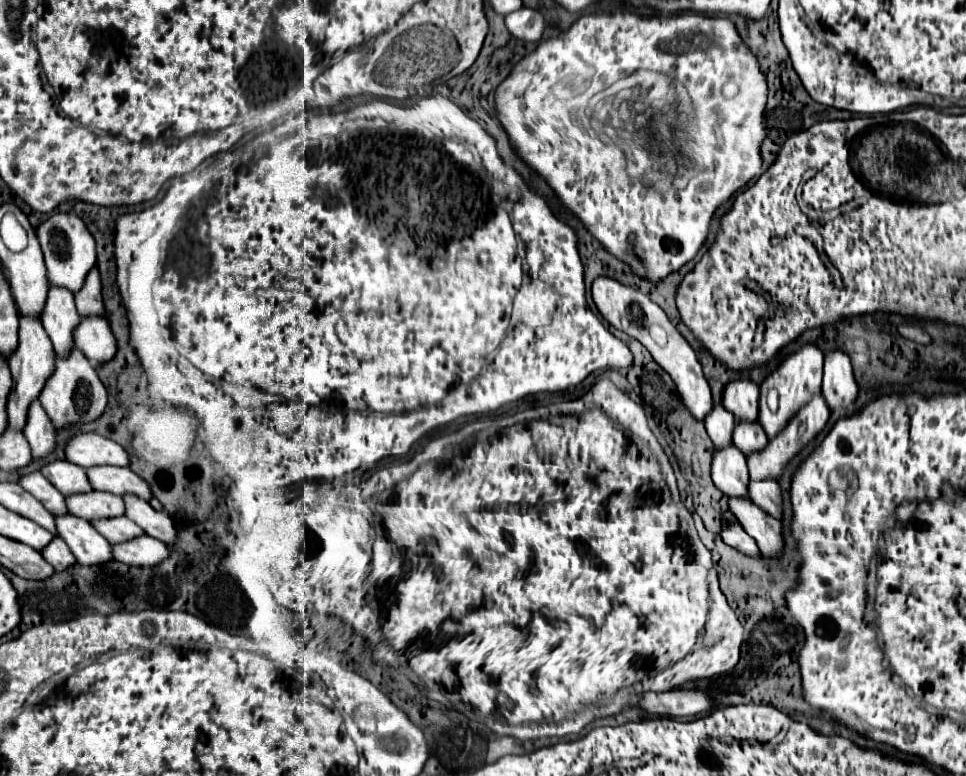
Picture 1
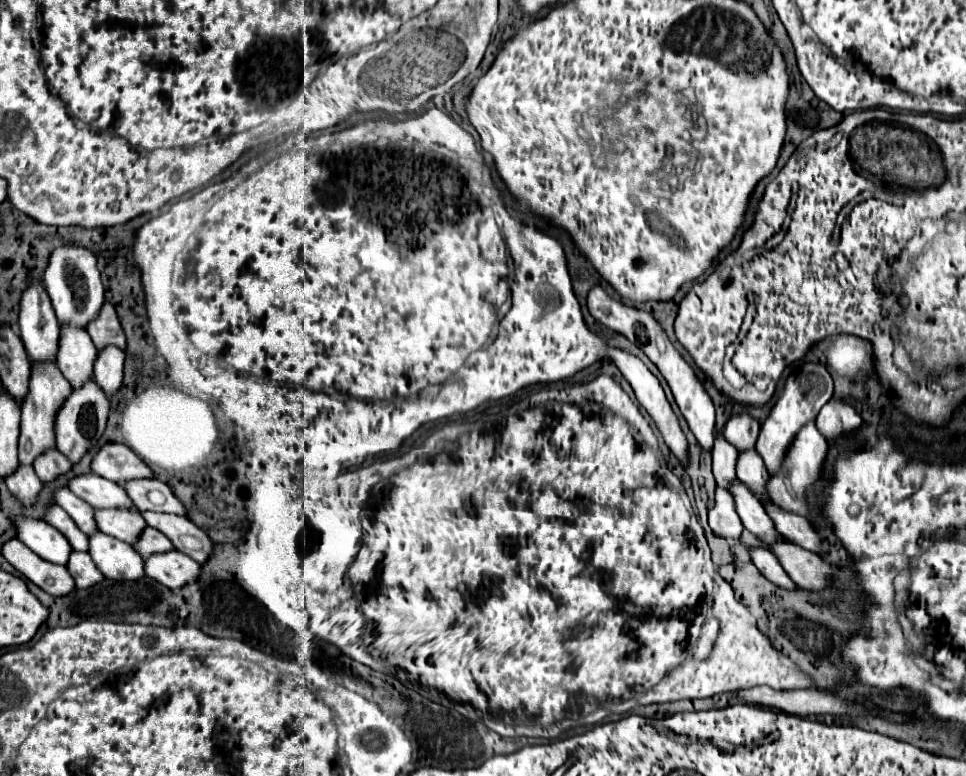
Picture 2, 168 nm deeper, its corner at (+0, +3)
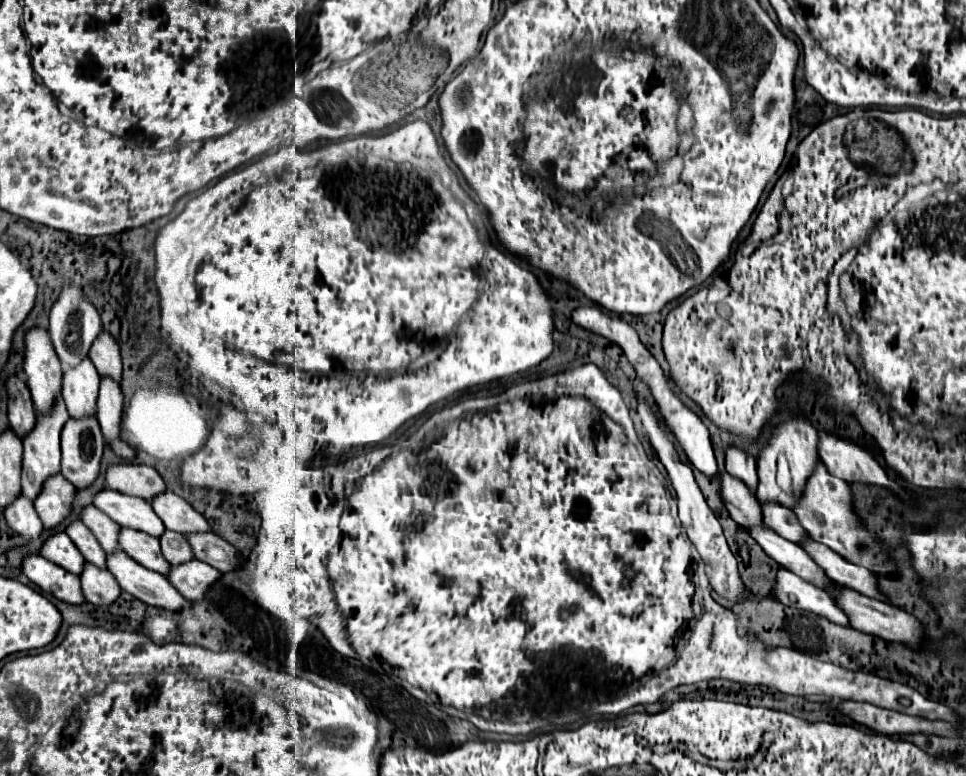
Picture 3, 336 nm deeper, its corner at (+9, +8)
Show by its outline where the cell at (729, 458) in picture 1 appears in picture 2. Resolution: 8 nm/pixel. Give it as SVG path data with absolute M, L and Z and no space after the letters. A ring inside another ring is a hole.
M734 481L734 485L732 485L732 497L736 501L736 511L740 515L742 525L752 535L756 535L764 545L780 543L782 535L776 531L776 527L774 527L772 519L768 517L766 509L752 495L752 491L748 491L748 487L744 487L744 483Z

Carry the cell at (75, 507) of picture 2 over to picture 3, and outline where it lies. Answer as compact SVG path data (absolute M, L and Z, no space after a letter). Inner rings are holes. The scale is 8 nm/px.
M85 506L79 514L79 520L95 534L97 542L103 546L105 552L111 552L111 550L119 550L119 544L117 544L117 532L119 532L119 524L113 522L107 514L99 512L95 506Z

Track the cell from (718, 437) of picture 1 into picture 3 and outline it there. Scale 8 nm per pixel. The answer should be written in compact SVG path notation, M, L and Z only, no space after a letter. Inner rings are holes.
M719 472L721 478L721 500L725 504L725 508L729 510L731 518L741 524L741 526L753 526L753 524L763 524L761 522L761 506L755 498L755 494L751 494L751 490L747 486L743 486L743 482L739 482L737 478L733 478L727 472Z

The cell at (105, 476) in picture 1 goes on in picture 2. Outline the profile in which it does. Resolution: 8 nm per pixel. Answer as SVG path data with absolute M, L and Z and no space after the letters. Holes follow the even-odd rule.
M138 479L136 483L124 483L122 487L128 491L128 495L132 495L140 511L174 513L180 517L188 515L186 507L174 497L172 489L158 479Z

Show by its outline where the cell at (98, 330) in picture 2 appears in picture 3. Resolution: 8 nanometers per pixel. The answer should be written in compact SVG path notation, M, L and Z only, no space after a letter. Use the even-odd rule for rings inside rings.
M101 330L99 338L91 344L89 358L101 376L111 376L117 382L121 380L119 344L115 342L115 338L111 338L111 334L107 334L107 330Z

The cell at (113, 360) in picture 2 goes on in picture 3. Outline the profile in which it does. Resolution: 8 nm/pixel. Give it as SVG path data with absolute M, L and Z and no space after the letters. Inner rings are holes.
M101 378L97 420L101 424L103 436L121 458L133 460L135 452L125 442L121 442L121 438L119 438L121 412L123 412L123 394L121 394L119 384L113 378Z

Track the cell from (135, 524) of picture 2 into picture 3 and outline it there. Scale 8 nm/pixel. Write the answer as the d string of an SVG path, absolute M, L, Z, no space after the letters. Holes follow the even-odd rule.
M121 526L119 548L125 550L131 558L135 558L139 564L143 564L149 570L155 570L159 574L167 574L169 570L169 562L161 556L159 540L143 534L141 530L131 530L131 528Z

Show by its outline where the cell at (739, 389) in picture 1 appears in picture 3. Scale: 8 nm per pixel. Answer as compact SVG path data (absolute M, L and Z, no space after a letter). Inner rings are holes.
M727 446L725 448L725 468L735 478L743 480L753 492L757 490L757 470L755 470L755 458L741 450L739 446Z

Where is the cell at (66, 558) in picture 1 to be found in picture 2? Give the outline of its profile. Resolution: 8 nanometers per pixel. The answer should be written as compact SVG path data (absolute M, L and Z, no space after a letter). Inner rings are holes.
M72 551L72 559L68 563L70 575L76 579L78 589L88 589L92 585L98 585L104 581L104 575L98 571L96 563L92 561L90 553Z

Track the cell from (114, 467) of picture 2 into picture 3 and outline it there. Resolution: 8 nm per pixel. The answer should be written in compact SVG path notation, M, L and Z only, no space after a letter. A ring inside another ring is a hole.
M137 462L111 464L105 472L105 482L111 490L139 496L143 500L151 500L155 494L165 490L165 482L157 470Z

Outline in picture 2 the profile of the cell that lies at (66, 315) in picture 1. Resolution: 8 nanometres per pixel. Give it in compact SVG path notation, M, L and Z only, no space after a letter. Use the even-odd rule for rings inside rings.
M62 327L58 369L72 385L72 389L78 389L88 381L94 381L96 357L98 351L86 331L76 331L76 327Z

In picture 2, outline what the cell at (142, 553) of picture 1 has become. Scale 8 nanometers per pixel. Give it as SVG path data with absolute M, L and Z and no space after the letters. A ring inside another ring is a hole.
M180 551L168 555L150 555L144 559L146 575L156 579L168 589L180 589L188 583L194 583L202 575L202 565Z

